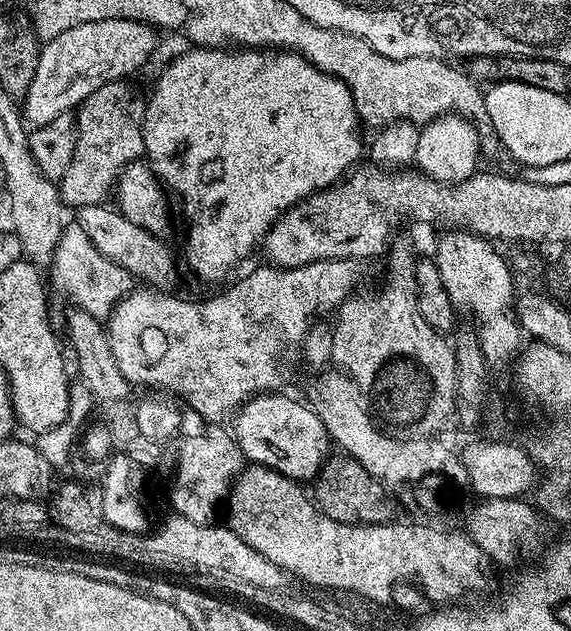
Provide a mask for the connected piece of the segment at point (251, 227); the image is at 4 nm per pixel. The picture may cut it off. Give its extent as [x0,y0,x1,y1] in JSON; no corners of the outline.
[142,48,364,282]

